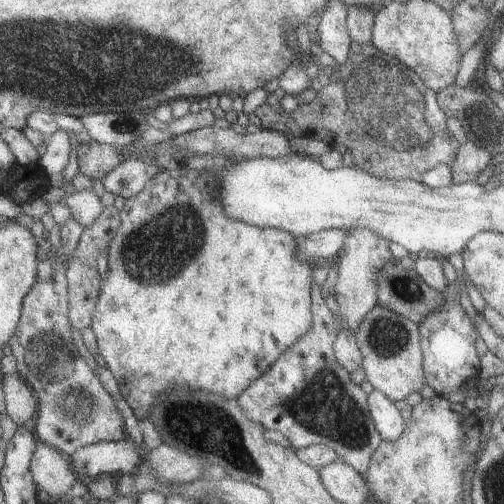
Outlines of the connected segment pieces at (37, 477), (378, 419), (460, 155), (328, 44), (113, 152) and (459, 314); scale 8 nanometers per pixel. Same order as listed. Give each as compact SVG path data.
M37 442L33 450L29 472L37 488L45 490L49 498L61 498L79 480L71 470L69 458L55 450L53 446L41 442Z
M377 390L369 392L369 396L367 396L369 416L371 416L371 420L375 424L375 430L379 432L383 442L395 442L405 428L405 422L399 416L401 410L397 410L393 404L395 402L385 398Z
M465 140L459 144L459 150L453 154L453 162L449 164L451 180L453 184L475 182L475 178L487 166L493 166L493 156L485 148L473 144L471 140Z
M329 2L321 12L321 20L317 26L317 44L325 54L329 54L337 66L341 66L349 58L351 38L347 34L347 6L341 2Z
M79 142L77 146L77 162L79 172L85 174L89 180L103 178L107 172L111 172L117 164L121 164L125 158L119 156L117 148L103 146L99 142Z
M445 300L443 308L439 312L429 314L421 324L419 324L419 346L421 346L421 356L423 356L423 374L427 386L435 390L435 396L445 396L449 392L459 390L459 386L475 378L479 372L479 358L475 354L475 342L477 338L477 328L471 324L459 306L459 302Z

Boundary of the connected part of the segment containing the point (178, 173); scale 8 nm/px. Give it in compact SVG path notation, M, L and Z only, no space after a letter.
M181 162L177 164L177 170L153 170L149 176L149 182L141 188L139 194L125 200L123 210L119 212L121 224L115 232L109 248L107 248L107 276L101 280L91 330L97 340L97 352L103 356L107 370L117 380L119 394L125 398L127 406L133 410L137 420L145 420L155 396L165 392L167 382L185 384L191 390L209 390L217 392L225 398L237 398L253 380L263 376L275 360L287 348L291 348L309 328L311 328L311 286L313 286L313 264L305 264L297 258L297 238L289 232L275 230L275 228L255 228L237 220L229 220L223 216L223 208L219 204L219 178L215 170L195 170L193 166L187 168Z

